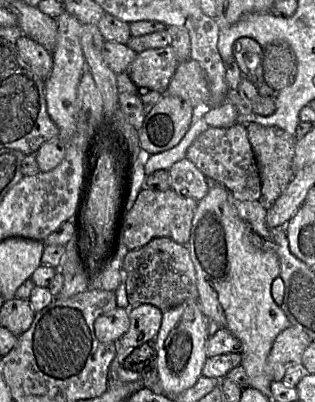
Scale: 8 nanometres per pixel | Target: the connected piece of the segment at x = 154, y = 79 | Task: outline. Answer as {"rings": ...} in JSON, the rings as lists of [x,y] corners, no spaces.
{"rings":[[[148,49],[137,54],[125,73],[140,87],[146,87],[165,94],[169,83],[180,64],[174,49]]]}

